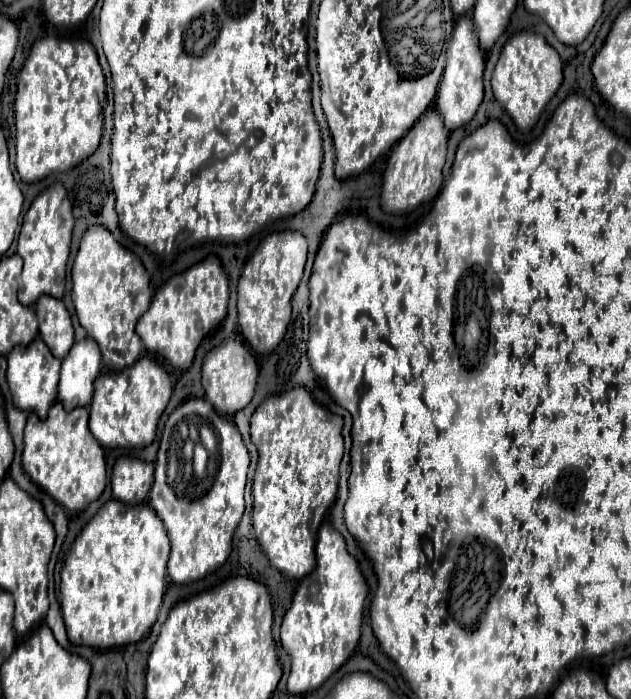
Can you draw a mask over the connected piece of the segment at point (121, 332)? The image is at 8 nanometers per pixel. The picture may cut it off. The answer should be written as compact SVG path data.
M90 226L80 242L72 266L72 300L80 326L100 346L104 366L112 372L130 368L142 352L142 342L134 326L152 302L150 278L140 258L122 248L102 226Z

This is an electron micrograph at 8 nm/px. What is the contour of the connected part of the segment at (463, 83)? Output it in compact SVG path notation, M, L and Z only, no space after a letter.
M464 16L462 20L460 18L456 20L454 34L452 34L452 40L450 40L446 56L448 56L448 60L446 60L446 68L444 68L440 86L438 86L436 110L440 112L446 130L452 132L452 130L468 124L474 118L474 114L476 114L476 110L478 110L478 106L480 106L480 102L484 98L484 86L482 86L484 56L482 56L482 52L478 48L476 30L474 30L474 24L472 24L470 16Z

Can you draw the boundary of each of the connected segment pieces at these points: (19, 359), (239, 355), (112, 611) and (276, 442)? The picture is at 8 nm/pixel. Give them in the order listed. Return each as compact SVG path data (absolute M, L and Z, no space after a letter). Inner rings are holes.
M36 338L28 348L14 350L8 354L8 386L12 392L12 402L18 410L36 414L40 420L48 416L48 408L56 402L56 386L58 386L58 372L60 372L60 360L52 356L48 346Z
M226 340L224 344L220 344L206 356L202 366L202 386L206 390L206 400L216 408L216 412L220 412L220 416L234 416L250 404L256 388L256 378L256 358L240 340Z
M108 500L76 536L60 576L60 610L68 640L110 650L142 640L156 622L166 590L170 540L148 504L128 506Z
M292 388L282 396L266 398L252 416L250 426L250 440L258 448L258 464L252 482L252 526L256 538L266 552L270 564L278 568L282 574L302 580L312 572L314 546L316 546L316 532L324 522L330 506L336 500L338 480L340 480L340 460L344 452L342 440L342 418L332 416L328 410L318 406L310 392L300 388Z

